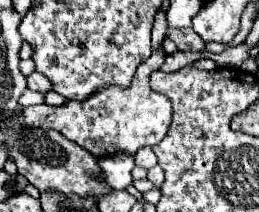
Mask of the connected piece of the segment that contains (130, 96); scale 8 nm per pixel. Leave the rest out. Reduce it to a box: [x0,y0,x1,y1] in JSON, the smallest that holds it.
[21,50,173,158]

